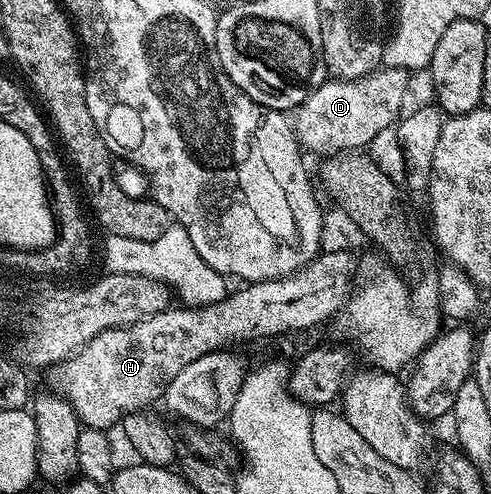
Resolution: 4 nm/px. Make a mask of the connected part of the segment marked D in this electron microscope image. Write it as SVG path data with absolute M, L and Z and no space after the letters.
M381 66L367 76L357 77L355 80L326 79L325 83L293 112L291 121L298 145L306 153L321 154L320 157L323 158L368 147L381 130L392 127L398 121L409 77L410 73L405 69Z

